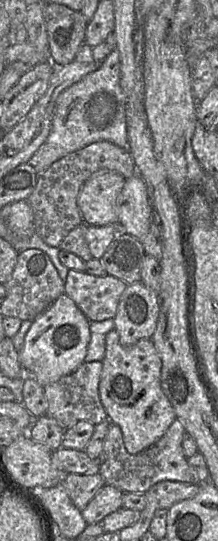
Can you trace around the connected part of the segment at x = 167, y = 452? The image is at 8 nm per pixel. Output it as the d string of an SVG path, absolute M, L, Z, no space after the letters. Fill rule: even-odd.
M175 420L155 444L138 454L130 454L125 448L122 430L116 424L111 423L103 450L98 457L99 474L107 485L124 493L146 493L152 486L161 481L199 484L201 478L188 464L187 457L183 452L182 441L186 434L183 425Z

